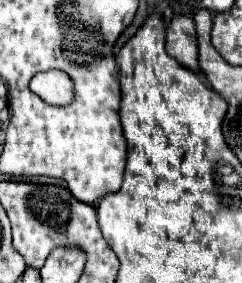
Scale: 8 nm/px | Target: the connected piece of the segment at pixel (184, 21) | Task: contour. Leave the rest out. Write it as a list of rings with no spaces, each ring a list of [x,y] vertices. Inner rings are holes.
[[[175,16],[167,28],[167,52],[181,66],[201,74],[195,22],[191,16]]]

